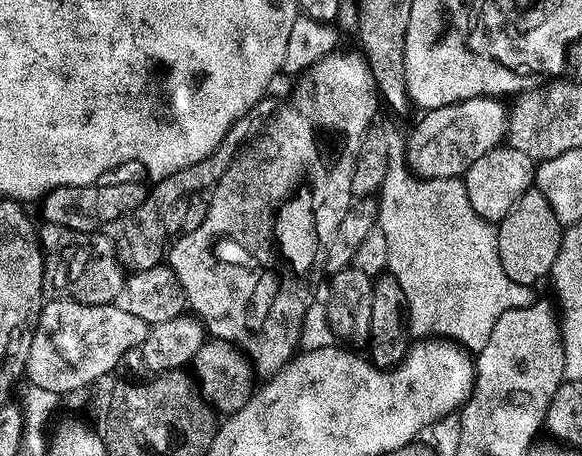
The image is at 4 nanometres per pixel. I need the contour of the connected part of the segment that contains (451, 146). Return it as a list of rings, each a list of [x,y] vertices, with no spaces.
[[[497,97],[453,102],[451,105],[436,107],[433,111],[425,111],[422,116],[405,143],[405,161],[409,170],[420,179],[455,179],[464,176],[465,171],[471,169],[479,157],[483,157],[483,153],[502,146],[507,135],[507,107]]]

